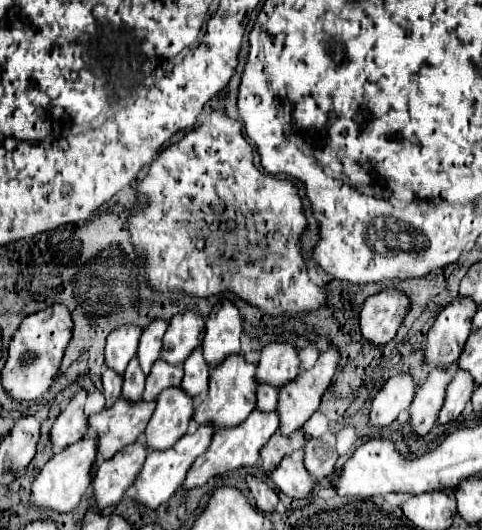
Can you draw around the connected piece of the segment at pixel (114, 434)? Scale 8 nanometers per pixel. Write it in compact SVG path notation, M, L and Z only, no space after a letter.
M120 398L110 410L92 414L88 418L88 426L96 432L98 456L108 460L124 446L134 444L138 436L142 436L142 430L154 412L154 406L154 402L144 400L130 406L130 402L122 402Z

